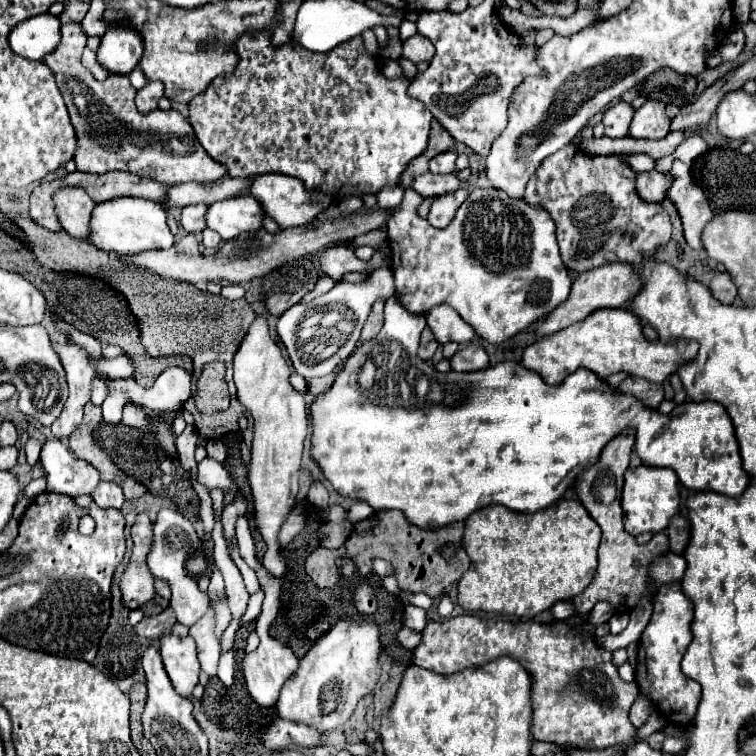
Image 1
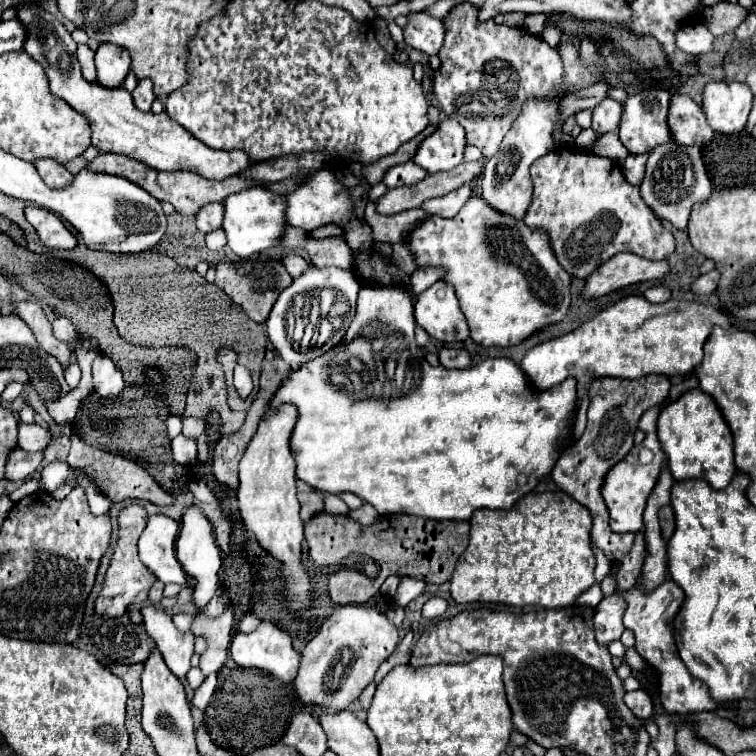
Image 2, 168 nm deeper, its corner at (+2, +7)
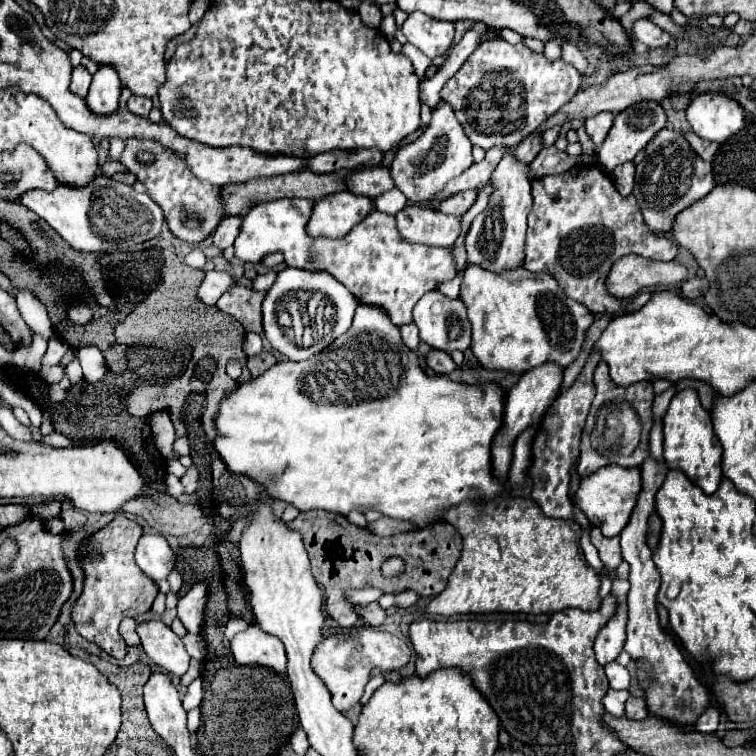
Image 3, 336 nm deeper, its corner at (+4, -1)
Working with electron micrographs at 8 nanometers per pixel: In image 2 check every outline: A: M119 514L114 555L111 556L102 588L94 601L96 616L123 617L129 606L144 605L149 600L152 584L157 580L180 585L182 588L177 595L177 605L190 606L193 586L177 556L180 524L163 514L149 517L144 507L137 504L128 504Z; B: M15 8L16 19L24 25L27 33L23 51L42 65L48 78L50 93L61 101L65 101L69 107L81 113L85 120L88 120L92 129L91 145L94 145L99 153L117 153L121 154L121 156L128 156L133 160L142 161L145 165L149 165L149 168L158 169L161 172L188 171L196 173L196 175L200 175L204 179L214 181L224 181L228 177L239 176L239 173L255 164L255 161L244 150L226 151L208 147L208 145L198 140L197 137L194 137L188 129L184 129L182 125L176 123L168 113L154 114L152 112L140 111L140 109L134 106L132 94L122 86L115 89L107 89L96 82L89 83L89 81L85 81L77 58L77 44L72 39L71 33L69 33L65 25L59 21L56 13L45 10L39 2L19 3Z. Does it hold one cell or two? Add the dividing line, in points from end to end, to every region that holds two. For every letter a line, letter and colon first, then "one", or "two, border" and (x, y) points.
A: two, border (149, 517), (136, 543), (136, 548), (141, 562), (157, 579)
B: one

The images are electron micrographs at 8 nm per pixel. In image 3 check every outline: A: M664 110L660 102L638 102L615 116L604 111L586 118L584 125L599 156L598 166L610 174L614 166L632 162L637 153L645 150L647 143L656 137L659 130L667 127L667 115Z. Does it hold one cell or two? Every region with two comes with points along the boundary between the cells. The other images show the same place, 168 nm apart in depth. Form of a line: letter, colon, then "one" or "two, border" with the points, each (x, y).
A: two, border (614, 116), (611, 127), (598, 149)

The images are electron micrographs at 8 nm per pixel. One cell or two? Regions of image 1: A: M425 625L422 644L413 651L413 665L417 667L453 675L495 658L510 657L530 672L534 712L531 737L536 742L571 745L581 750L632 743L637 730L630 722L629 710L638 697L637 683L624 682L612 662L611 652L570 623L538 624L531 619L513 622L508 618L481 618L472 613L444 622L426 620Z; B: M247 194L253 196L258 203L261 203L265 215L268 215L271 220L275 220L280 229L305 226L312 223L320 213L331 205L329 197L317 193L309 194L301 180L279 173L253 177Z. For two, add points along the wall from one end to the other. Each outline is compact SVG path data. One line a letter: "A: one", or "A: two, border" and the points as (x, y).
A: one
B: one

